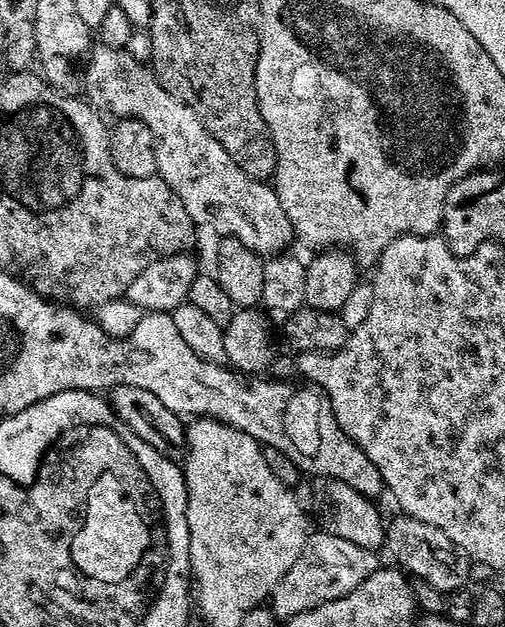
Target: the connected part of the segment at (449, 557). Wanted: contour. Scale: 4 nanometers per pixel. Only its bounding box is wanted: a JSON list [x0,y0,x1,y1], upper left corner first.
[385,513,472,593]

